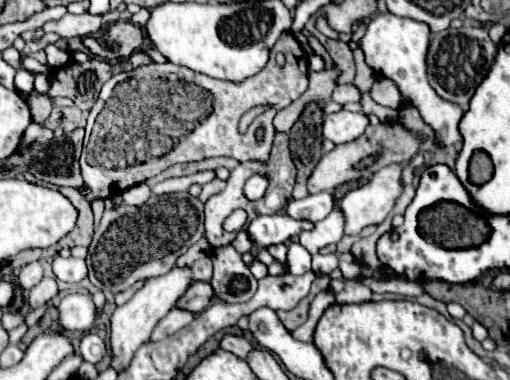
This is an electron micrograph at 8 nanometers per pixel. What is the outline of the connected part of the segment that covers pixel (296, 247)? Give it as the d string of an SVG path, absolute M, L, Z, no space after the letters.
M299 242L289 244L287 262L289 262L289 272L295 276L301 276L311 270L311 254Z

